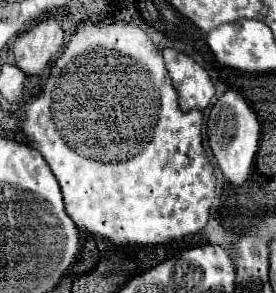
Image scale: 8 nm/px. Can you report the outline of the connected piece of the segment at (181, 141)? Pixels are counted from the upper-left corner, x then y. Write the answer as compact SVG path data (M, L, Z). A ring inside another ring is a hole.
M114 21L114 23L82 23L62 55L54 61L50 67L50 75L44 83L44 89L40 95L34 99L26 101L18 111L16 111L16 121L20 131L26 135L28 145L34 147L36 151L42 153L46 163L50 165L52 173L56 175L60 189L62 189L62 199L66 213L72 217L76 227L80 227L86 233L98 235L102 239L108 239L114 245L162 245L166 241L176 241L186 235L194 235L200 229L206 227L210 219L210 207L216 197L216 175L214 167L202 147L202 111L190 111L184 113L178 107L178 93L172 85L172 79L168 75L168 69L162 59L162 51L152 43L152 39L136 27L134 23L126 21ZM86 155L132 155L128 161L118 161L118 163L102 163Z

